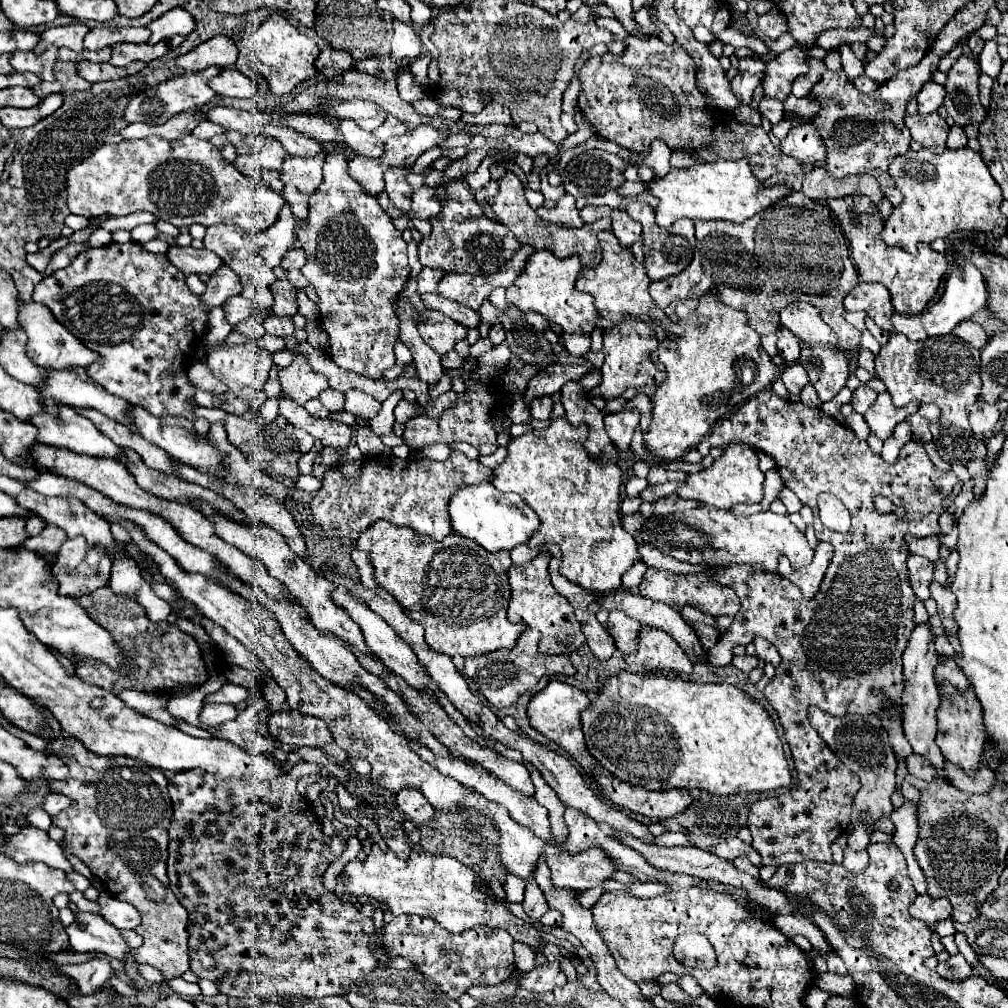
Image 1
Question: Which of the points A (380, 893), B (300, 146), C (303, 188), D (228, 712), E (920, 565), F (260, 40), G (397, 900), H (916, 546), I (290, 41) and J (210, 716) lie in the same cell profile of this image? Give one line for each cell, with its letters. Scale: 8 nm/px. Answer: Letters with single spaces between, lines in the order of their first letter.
A G
B
C
D J
E
F I
H

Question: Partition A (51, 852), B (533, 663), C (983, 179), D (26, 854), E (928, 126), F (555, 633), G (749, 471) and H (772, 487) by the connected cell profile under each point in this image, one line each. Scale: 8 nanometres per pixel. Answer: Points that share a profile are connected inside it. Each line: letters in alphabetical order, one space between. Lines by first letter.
A D
B
C
E
F
G
H

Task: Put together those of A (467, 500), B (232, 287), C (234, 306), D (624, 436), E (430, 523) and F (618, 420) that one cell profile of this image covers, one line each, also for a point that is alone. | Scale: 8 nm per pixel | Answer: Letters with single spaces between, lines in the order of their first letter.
A
B
C
D F
E

